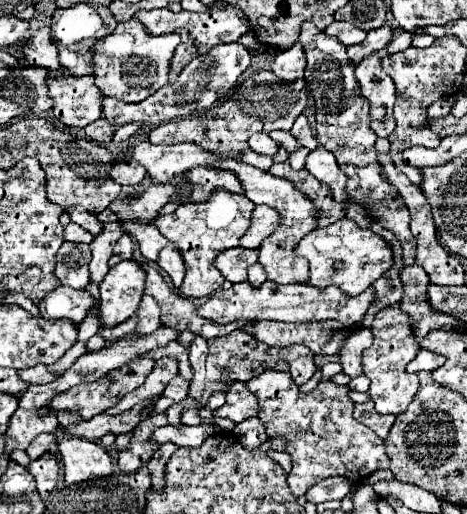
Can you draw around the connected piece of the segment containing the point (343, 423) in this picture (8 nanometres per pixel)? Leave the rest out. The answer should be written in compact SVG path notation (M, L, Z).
M266 370L248 380L246 388L258 398L258 418L266 424L268 438L280 436L288 444L286 452L292 456L288 486L294 496L302 496L310 486L328 476L344 476L352 482L362 482L368 474L380 468L390 468L384 440L354 420L354 402L348 398L348 386L338 386L326 380L320 382L316 390L302 394L290 374Z

